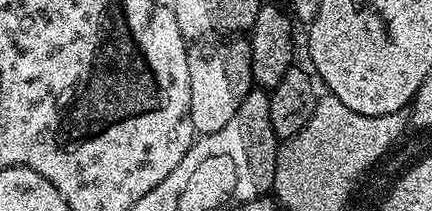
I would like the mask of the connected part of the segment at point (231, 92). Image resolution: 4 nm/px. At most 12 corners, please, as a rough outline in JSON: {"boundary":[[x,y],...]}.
{"boundary":[[247,38],[189,50],[190,121],[218,133],[254,89]]}

